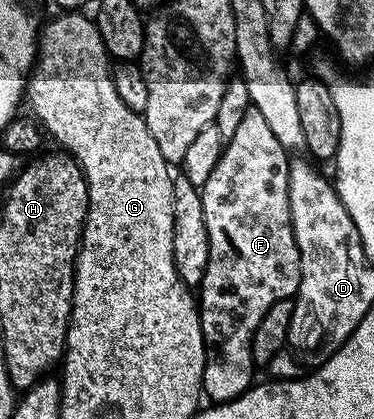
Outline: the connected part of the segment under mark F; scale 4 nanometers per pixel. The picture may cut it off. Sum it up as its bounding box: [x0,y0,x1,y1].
[198,108,300,403]

